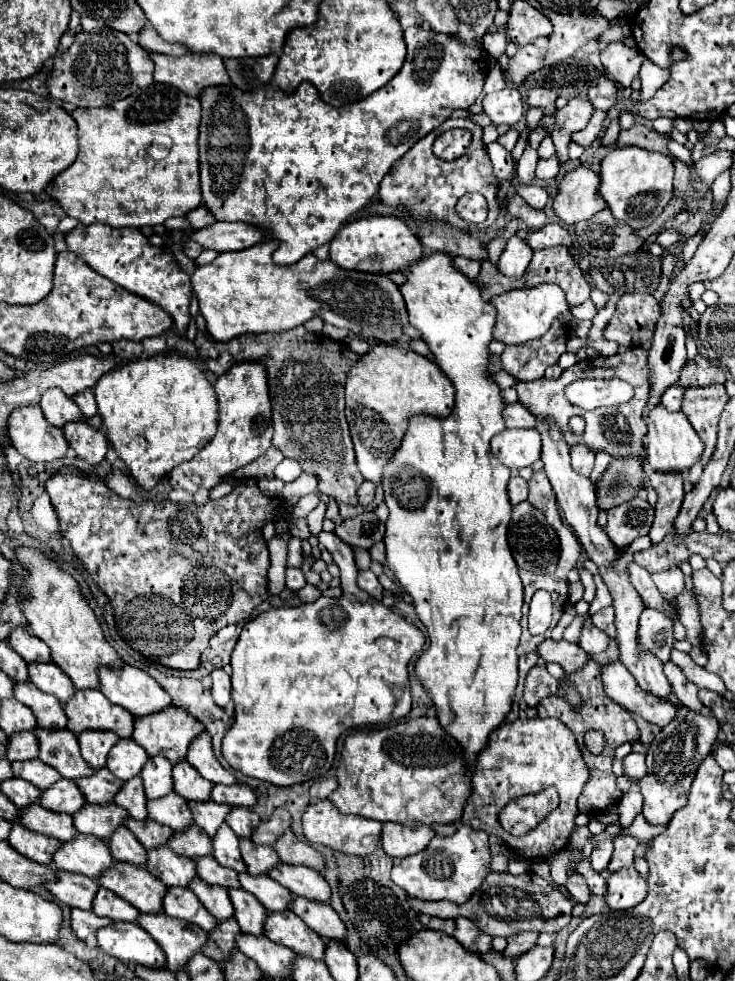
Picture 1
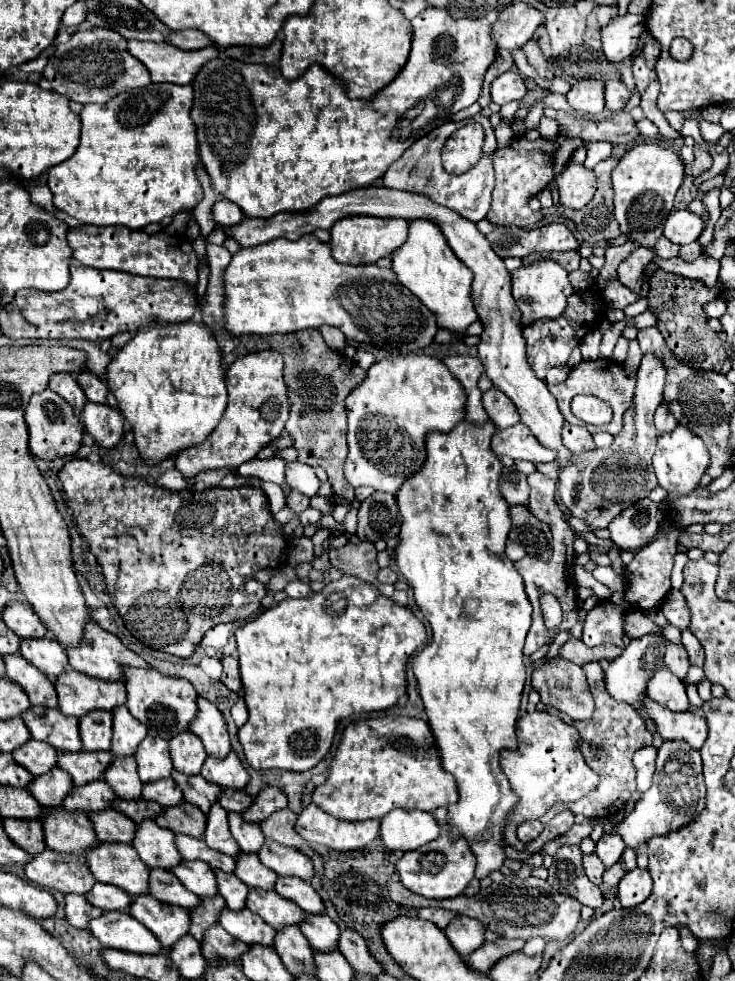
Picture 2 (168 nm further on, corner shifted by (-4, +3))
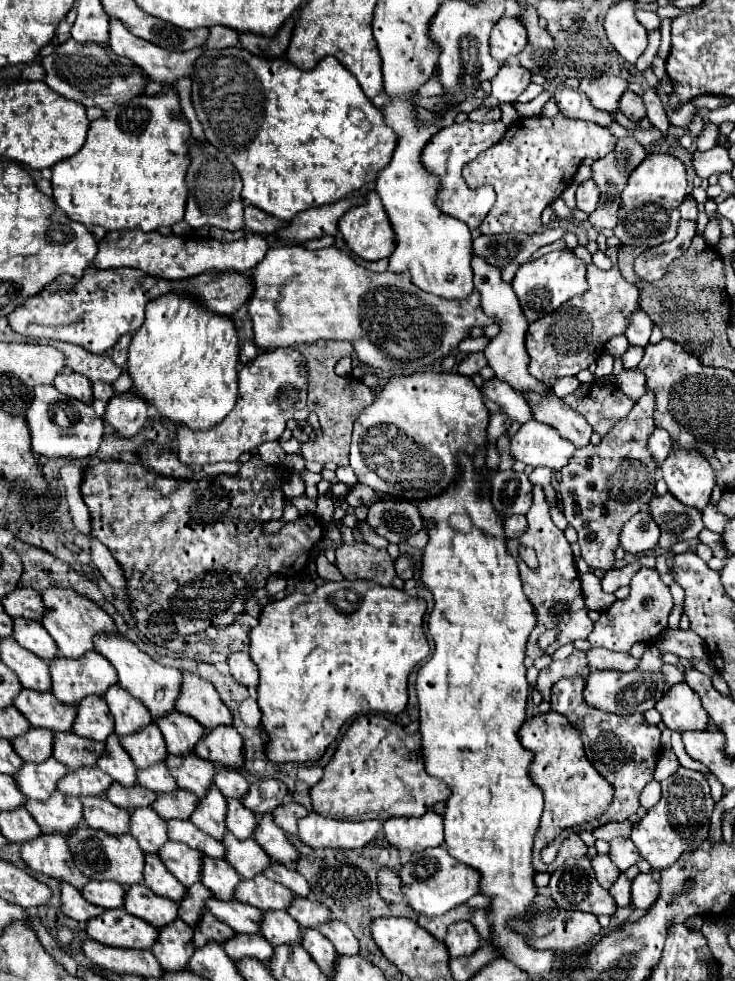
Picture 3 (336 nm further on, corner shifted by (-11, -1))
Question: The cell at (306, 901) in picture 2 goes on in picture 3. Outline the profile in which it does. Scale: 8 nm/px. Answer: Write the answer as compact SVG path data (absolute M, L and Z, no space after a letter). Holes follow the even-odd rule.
M272 861L268 865L268 869L264 869L264 875L272 881L278 881L282 885L286 885L294 895L298 897L308 897L310 889L308 889L308 881L292 867L286 867L286 865L280 865L276 861Z

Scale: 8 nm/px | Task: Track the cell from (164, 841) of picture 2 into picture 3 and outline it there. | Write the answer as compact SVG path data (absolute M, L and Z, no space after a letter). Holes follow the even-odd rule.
M140 807L130 811L130 835L138 841L144 853L158 853L158 849L168 841L166 821L150 807Z

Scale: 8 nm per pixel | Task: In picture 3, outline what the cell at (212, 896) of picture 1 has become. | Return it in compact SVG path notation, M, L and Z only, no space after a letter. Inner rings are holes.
M166 841L160 847L160 859L166 869L184 885L190 887L192 883L200 881L202 869L202 855L196 849L188 849L188 845L180 845L176 841Z

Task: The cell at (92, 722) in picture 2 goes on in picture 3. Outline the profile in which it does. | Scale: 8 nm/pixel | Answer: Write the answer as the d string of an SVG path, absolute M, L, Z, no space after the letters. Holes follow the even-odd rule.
M84 697L84 701L76 705L76 723L72 725L72 731L104 743L106 737L114 733L114 721L106 701L102 697Z

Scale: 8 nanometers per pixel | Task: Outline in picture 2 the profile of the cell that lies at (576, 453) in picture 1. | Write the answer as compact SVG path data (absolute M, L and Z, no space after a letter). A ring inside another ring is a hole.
M565 423L565 427L563 427L563 445L575 455L595 449L591 433L583 427L573 427L569 423Z

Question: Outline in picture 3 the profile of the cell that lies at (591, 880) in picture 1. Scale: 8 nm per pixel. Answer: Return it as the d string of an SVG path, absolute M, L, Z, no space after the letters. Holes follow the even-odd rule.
M596 855L596 857L592 859L592 867L594 867L594 873L596 873L598 883L600 883L604 889L610 889L612 883L616 881L616 877L620 875L620 869L610 861L608 855Z

